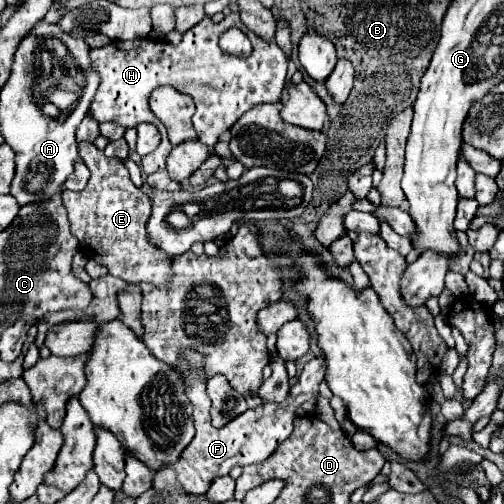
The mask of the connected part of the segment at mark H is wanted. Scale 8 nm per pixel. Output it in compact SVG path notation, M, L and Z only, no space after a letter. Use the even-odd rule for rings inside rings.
M228 13L220 23L214 23L210 17L206 17L204 21L200 21L200 25L186 31L178 45L170 45L166 41L156 41L148 37L134 39L134 41L110 41L98 49L90 49L90 55L92 55L94 69L100 75L100 87L90 107L92 117L96 117L96 121L102 123L106 121L106 115L110 115L112 121L124 127L154 123L160 131L161 141L156 151L142 157L142 171L148 175L165 169L166 158L173 148L166 128L160 125L160 121L152 115L148 107L148 99L154 89L162 85L170 85L176 91L190 95L196 105L192 123L196 127L198 139L204 145L214 147L218 137L226 129L230 129L242 113L246 113L258 103L280 101L286 85L286 69L288 69L288 59L284 51L276 45L276 41L262 39L256 33L252 33L248 27L244 27L238 13ZM232 27L242 29L250 37L254 47L250 57L240 59L220 49L218 39L222 31Z

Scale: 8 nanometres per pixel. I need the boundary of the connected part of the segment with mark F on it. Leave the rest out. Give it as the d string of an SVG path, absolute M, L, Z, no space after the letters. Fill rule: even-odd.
M186 351L184 355L188 359L190 365L190 373L180 377L186 383L186 393L190 397L190 401L194 403L194 423L196 423L196 435L192 439L192 443L188 445L188 449L184 449L180 461L172 463L170 467L178 471L180 483L184 485L184 489L192 495L202 495L210 489L212 481L228 475L230 469L234 465L252 465L252 463L262 463L264 459L268 459L276 447L290 437L292 433L292 423L296 419L296 409L312 399L318 397L318 385L324 381L326 375L326 361L324 357L314 357L304 365L304 371L300 373L300 383L296 381L296 385L290 389L290 395L284 403L278 405L260 405L252 411L242 413L240 417L236 417L234 421L230 421L228 425L224 425L224 429L216 429L210 423L210 415L208 415L208 395L206 395L206 381L204 381L204 371L202 371L202 355L194 353L194 351Z

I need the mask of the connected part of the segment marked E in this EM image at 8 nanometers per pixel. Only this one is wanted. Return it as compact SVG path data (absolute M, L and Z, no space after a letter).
M92 141L78 143L80 159L90 169L90 181L84 191L72 193L64 191L64 207L68 209L68 219L72 235L80 241L80 251L94 259L96 263L108 267L108 273L124 281L148 281L162 285L170 277L170 257L164 257L158 249L148 245L146 221L150 217L148 195L142 193L128 175L122 159L106 157L104 151L96 149Z

